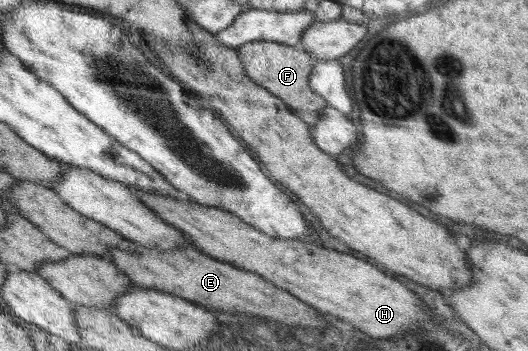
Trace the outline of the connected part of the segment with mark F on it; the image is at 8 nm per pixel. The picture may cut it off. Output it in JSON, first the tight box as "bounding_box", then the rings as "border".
{"bounding_box":[236,41,328,126],"border":[[[269,41],[246,43],[237,47],[236,51],[245,73],[257,85],[264,87],[285,102],[294,115],[304,122],[313,126],[320,120],[320,112],[328,106],[328,103],[308,84],[313,65],[317,62],[314,56],[293,46]]]}

